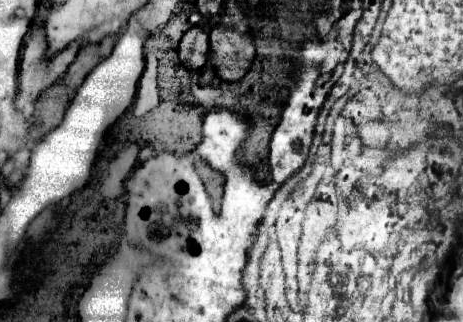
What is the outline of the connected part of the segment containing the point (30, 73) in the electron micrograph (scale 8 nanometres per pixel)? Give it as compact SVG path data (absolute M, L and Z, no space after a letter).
M35 25L27 45L23 47L21 65L19 65L19 99L17 105L29 105L39 97L41 91L51 87L57 79L61 79L67 67L73 63L77 51L81 49L81 41L69 43L63 51L47 57L47 37L41 25Z

